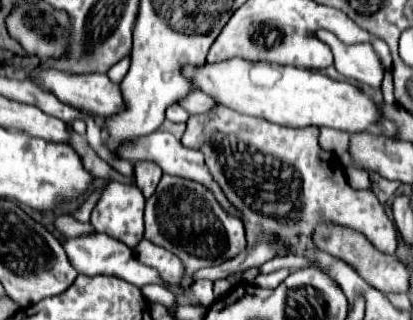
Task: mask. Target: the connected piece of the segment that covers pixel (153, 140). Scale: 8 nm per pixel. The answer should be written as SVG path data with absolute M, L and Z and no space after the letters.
M153 132L153 134L149 134L149 136L137 138L137 140L133 140L133 142L125 142L125 144L121 146L121 156L123 156L125 160L133 160L133 162L137 162L137 160L153 160L153 162L157 162L157 164L161 166L163 174L173 174L173 176L179 176L179 178L189 178L189 180L193 180L193 182L199 182L199 184L207 186L207 188L217 196L217 202L219 202L221 206L225 206L225 212L229 212L229 216L231 216L231 214L233 214L233 216L239 216L239 220L243 222L243 218L241 218L241 214L237 212L237 208L233 208L233 204L229 204L229 200L225 200L225 194L221 192L221 188L217 188L213 176L209 174L209 170L207 170L207 166L205 166L203 154L197 152L197 150L191 150L191 148L183 146L173 134Z

